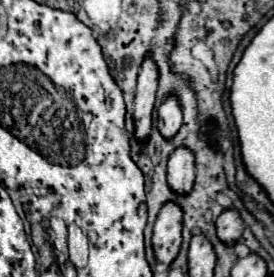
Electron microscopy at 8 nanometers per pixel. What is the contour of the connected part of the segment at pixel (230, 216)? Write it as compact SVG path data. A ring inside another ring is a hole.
M226 209L218 219L216 219L216 233L218 233L218 239L226 245L234 245L240 235L244 231L244 225L242 225L242 219L238 215L238 211L234 209Z

